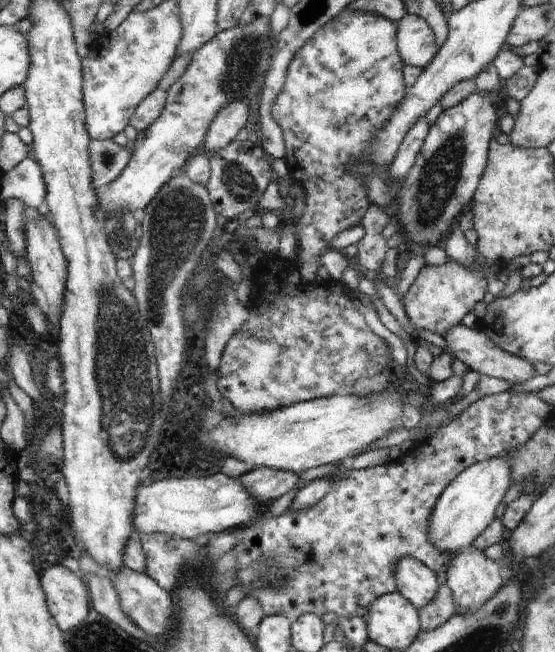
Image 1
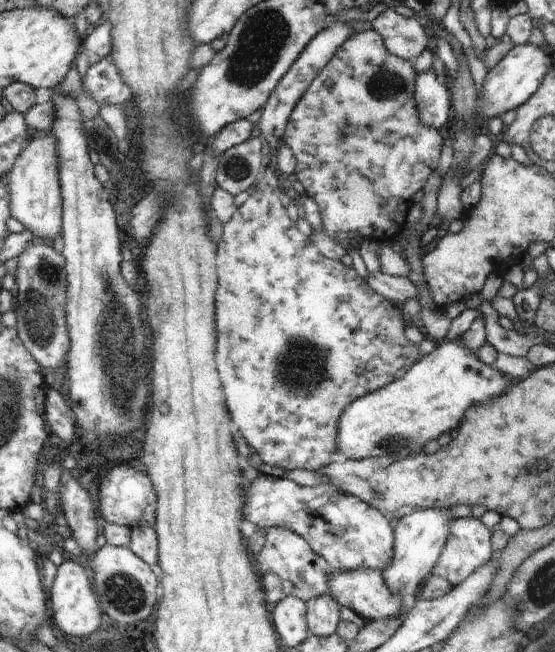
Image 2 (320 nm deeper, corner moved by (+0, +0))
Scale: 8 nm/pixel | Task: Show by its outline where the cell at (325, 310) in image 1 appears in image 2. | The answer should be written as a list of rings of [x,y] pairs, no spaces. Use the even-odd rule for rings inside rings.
[[[340,21],[328,26],[328,28],[320,31],[312,40],[304,47],[300,56],[292,63],[288,72],[279,80],[274,92],[268,97],[266,104],[262,108],[261,119],[256,124],[256,135],[259,135],[262,140],[266,141],[271,152],[271,162],[266,167],[263,175],[257,179],[256,187],[244,202],[243,206],[232,215],[232,218],[221,224],[220,242],[218,242],[218,260],[216,260],[216,270],[218,270],[218,292],[216,292],[216,328],[218,328],[218,352],[216,352],[216,370],[220,374],[222,380],[222,388],[226,394],[226,408],[230,418],[236,422],[240,434],[246,438],[246,442],[250,444],[250,448],[254,448],[254,452],[260,456],[262,462],[276,466],[276,468],[284,468],[284,470],[296,470],[296,468],[304,468],[304,470],[320,470],[325,466],[332,464],[337,458],[337,438],[339,437],[339,420],[349,404],[352,404],[356,399],[363,397],[365,394],[376,392],[387,384],[394,381],[394,376],[398,370],[406,370],[413,364],[416,364],[423,356],[420,354],[419,345],[410,342],[404,330],[406,326],[407,314],[399,305],[388,300],[382,294],[378,294],[373,288],[370,288],[365,280],[360,277],[354,267],[346,266],[341,260],[335,261],[324,257],[316,248],[314,243],[310,241],[310,237],[304,235],[295,225],[295,222],[290,220],[286,207],[280,203],[283,189],[274,175],[276,164],[274,162],[276,150],[282,143],[285,126],[288,124],[289,116],[294,110],[296,103],[302,98],[302,95],[308,90],[310,83],[317,77],[317,74],[322,70],[333,54],[339,49],[339,46],[344,44],[345,40],[350,38],[352,34],[352,23],[343,23]]]

